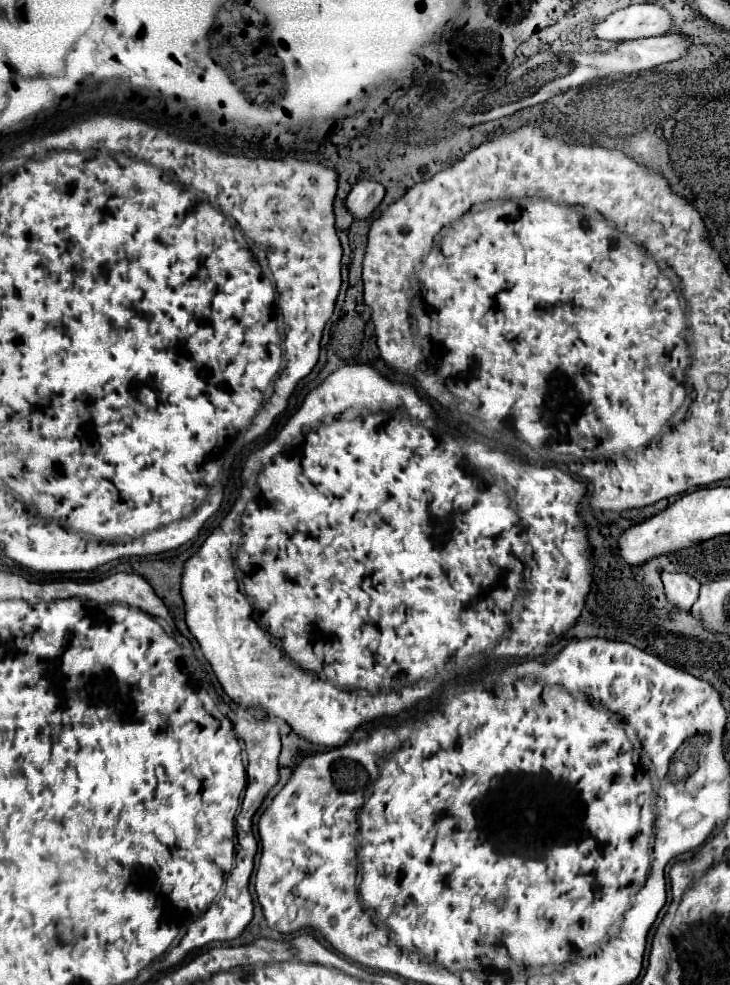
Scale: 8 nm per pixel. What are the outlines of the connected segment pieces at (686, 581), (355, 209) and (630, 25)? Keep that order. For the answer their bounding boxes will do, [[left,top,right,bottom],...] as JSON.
[[662,573,700,611],[346,179,386,219],[592,3,670,41]]

